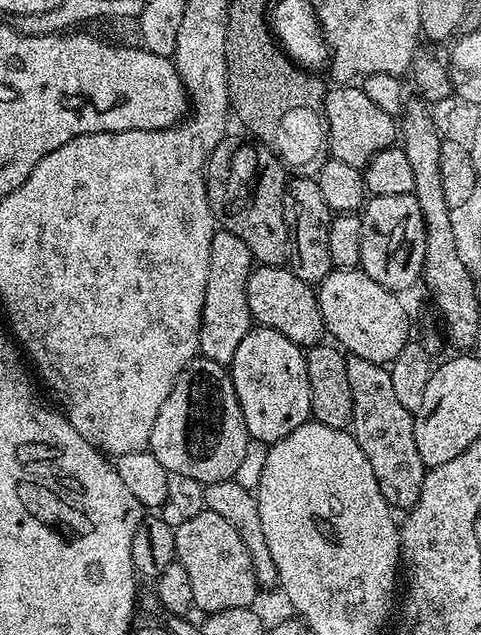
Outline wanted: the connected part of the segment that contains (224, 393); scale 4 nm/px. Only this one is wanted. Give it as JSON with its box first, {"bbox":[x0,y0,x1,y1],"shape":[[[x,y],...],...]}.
{"bbox":[148,355,250,487],"shape":[[[197,355],[182,371],[182,375],[178,375],[174,387],[170,387],[170,395],[166,395],[166,403],[162,403],[158,419],[154,419],[154,431],[150,431],[148,449],[169,474],[177,473],[180,477],[201,481],[200,485],[205,487],[220,480],[235,478],[249,446],[250,438],[246,431],[242,407],[238,403],[238,395],[234,391],[231,372],[225,366]]]}

